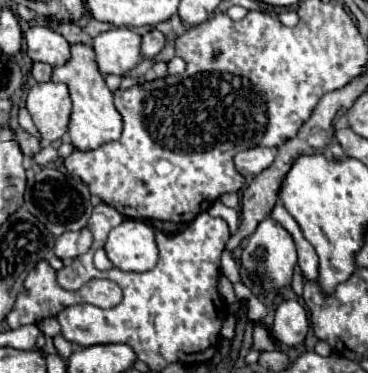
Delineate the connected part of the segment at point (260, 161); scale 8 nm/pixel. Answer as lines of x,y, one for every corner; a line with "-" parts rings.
255,146
255,148
239,152
235,156
235,166
237,166
237,172
243,176
257,176
267,166
271,166
273,158
275,158
275,152
271,148

